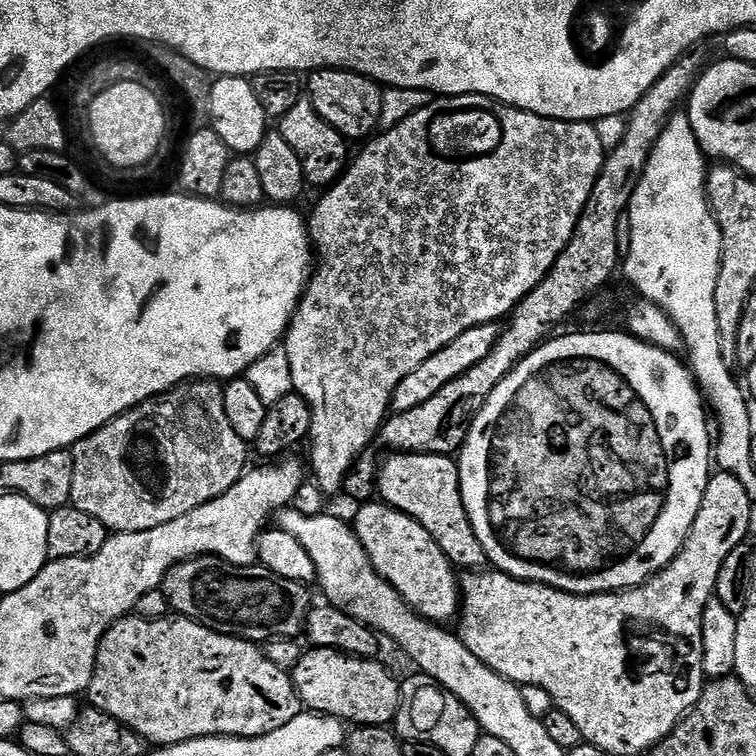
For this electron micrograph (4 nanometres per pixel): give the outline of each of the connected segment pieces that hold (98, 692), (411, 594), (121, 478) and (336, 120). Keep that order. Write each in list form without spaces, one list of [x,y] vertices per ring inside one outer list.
[[[135,614],[123,616],[121,620],[115,620],[106,630],[102,642],[98,646],[98,658],[94,666],[92,681],[88,683],[86,693],[87,703],[97,708],[99,712],[109,712],[119,724],[125,728],[134,730],[149,745],[163,746],[165,744],[177,744],[203,736],[265,736],[270,730],[278,730],[278,726],[286,726],[290,718],[299,716],[302,711],[300,695],[292,685],[292,677],[285,669],[279,668],[268,660],[267,654],[259,643],[245,640],[243,635],[229,634],[224,630],[200,623],[199,620],[191,620],[188,616],[169,614],[160,620],[147,620]]]
[[[364,502],[359,505],[354,519],[356,537],[362,542],[376,572],[416,613],[441,626],[455,621],[462,608],[462,593],[458,572],[446,554],[434,542],[430,533],[414,518],[402,514],[383,502]]]
[[[189,380],[178,385],[177,388],[170,389],[169,392],[155,396],[152,400],[142,402],[136,408],[114,418],[106,426],[94,430],[94,434],[73,444],[70,451],[74,458],[74,490],[72,491],[71,507],[83,510],[85,514],[94,514],[94,518],[98,518],[98,522],[102,522],[113,533],[154,530],[154,526],[174,522],[174,518],[182,518],[182,514],[188,514],[190,510],[198,510],[198,506],[226,494],[226,490],[230,490],[230,486],[234,486],[240,481],[241,476],[249,467],[248,452],[250,456],[249,445],[238,436],[234,426],[230,426],[230,418],[226,418],[224,390],[215,380]]]
[[[319,68],[307,77],[306,96],[312,101],[314,110],[318,110],[318,114],[322,114],[322,118],[326,118],[326,122],[330,122],[330,126],[338,129],[349,141],[363,141],[377,131],[383,91],[381,85],[368,76],[346,72],[342,68]]]

